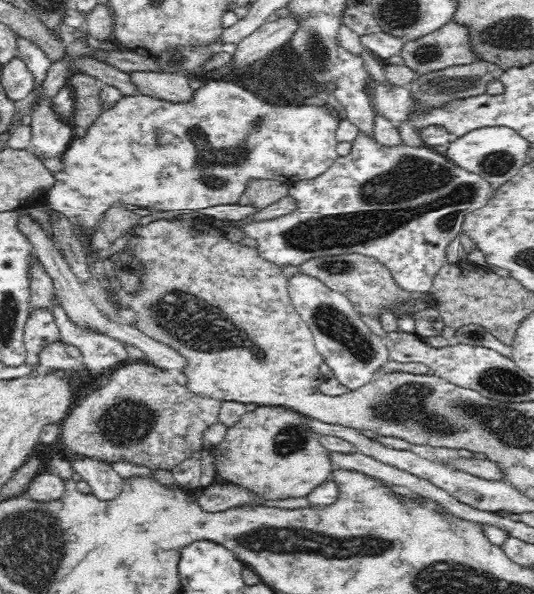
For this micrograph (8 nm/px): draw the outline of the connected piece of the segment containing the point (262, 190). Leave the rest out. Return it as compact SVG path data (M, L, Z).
M254 180L245 189L239 199L241 206L253 206L264 209L266 206L285 198L289 193L288 185L276 180Z

